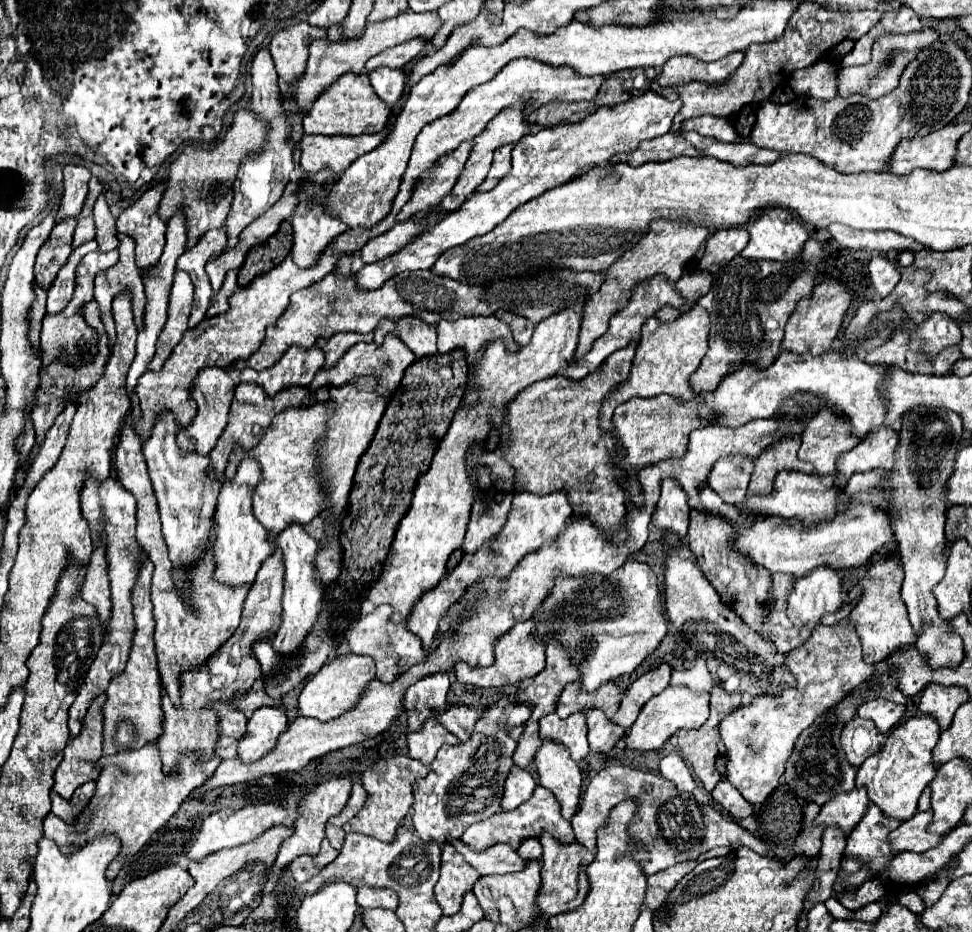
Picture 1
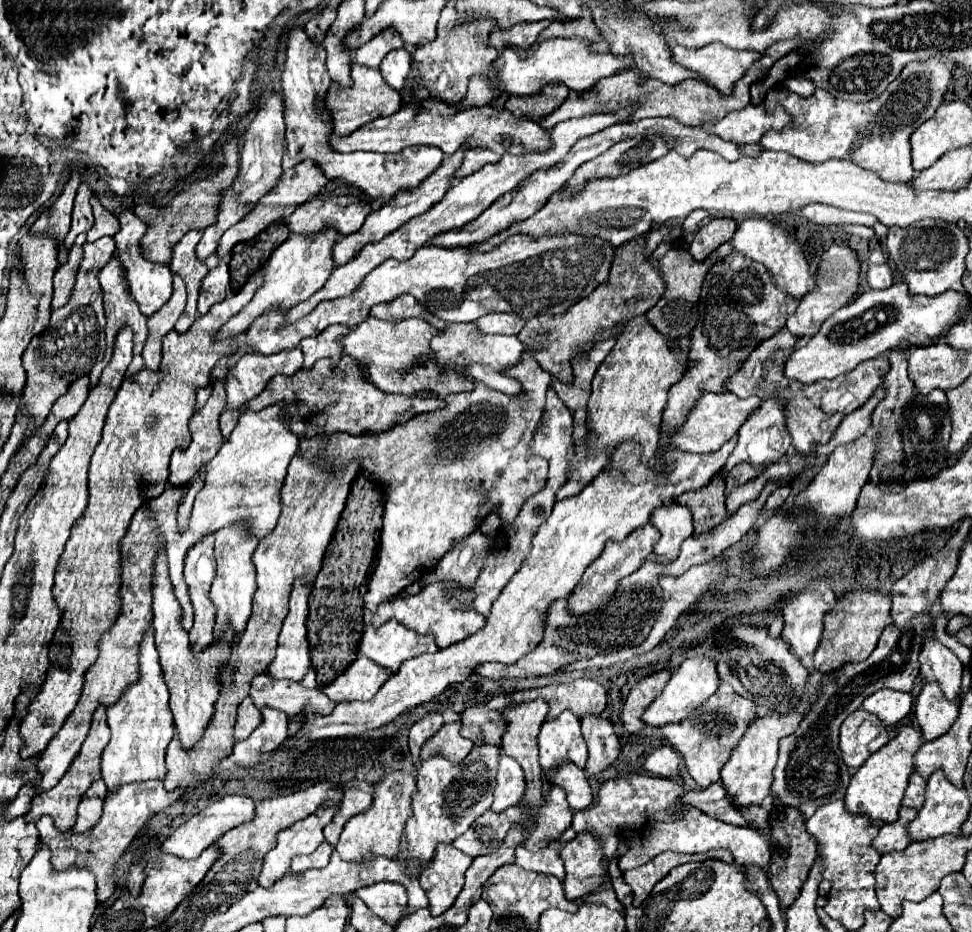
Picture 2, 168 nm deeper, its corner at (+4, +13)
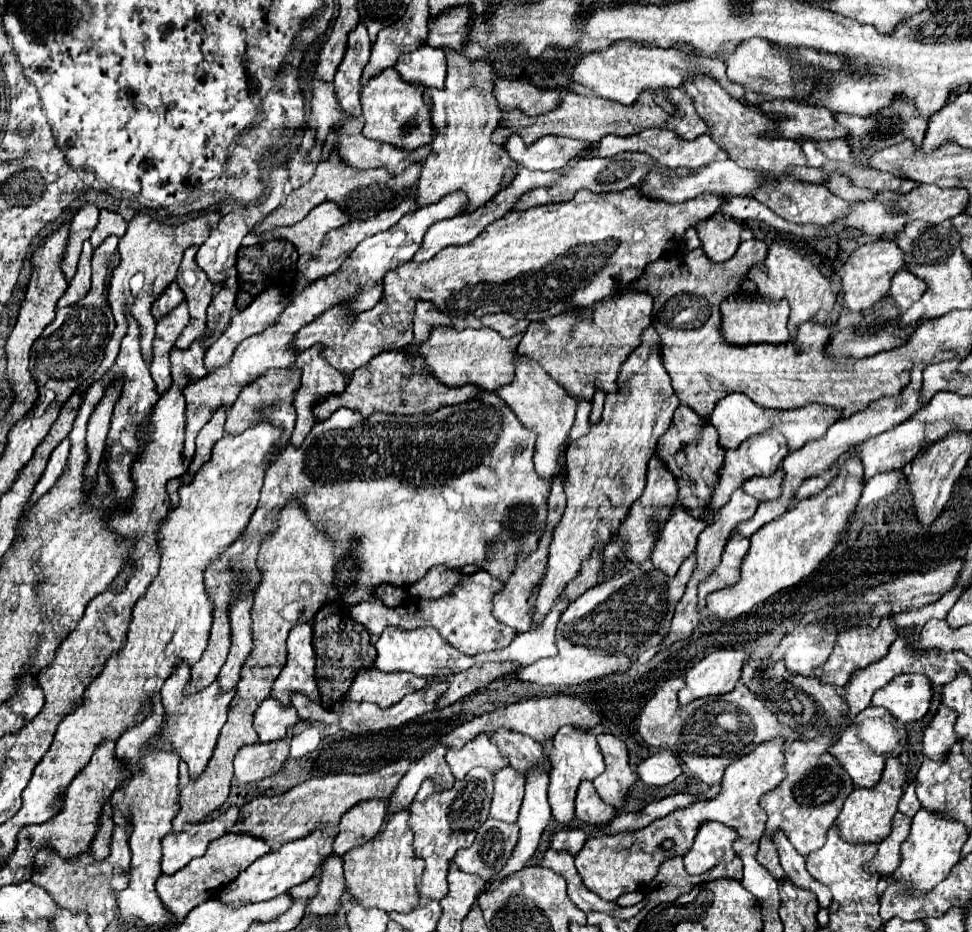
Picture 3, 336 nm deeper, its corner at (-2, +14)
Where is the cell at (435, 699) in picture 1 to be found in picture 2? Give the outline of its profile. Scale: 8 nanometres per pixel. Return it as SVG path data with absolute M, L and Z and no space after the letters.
M428 711L420 721L416 721L416 723L410 727L408 743L410 743L410 753L412 753L412 759L414 759L416 767L420 765L418 753L420 753L422 743L424 743L428 737L432 737L432 735L440 729L442 723L444 723L444 719L442 719L442 715L440 715L438 711Z

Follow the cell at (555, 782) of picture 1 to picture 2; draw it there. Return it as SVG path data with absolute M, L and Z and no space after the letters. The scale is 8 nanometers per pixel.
M570 761L560 763L558 767L550 769L546 775L550 783L556 783L566 791L566 799L572 811L586 809L592 803L592 789L588 785L584 771L572 765Z

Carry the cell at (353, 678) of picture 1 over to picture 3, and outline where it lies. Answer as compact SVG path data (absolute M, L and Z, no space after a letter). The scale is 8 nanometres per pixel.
M378 668L360 670L354 678L348 700L352 702L374 702L380 708L390 708L400 702L406 694L418 692L426 686L426 678L418 678L406 672L380 672Z

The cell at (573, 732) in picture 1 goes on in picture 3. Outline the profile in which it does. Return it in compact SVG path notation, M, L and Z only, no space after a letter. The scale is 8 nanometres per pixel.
M562 726L558 734L554 736L554 746L550 750L550 762L552 762L552 772L550 772L548 800L552 806L552 818L558 822L560 828L570 828L572 822L576 820L574 800L576 800L578 784L582 780L592 782L596 776L600 776L604 772L604 760L596 744L596 738L590 732L576 730L572 726Z

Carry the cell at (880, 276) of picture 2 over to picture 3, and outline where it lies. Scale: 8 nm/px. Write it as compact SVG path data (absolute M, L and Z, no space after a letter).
M902 270L892 280L890 296L898 302L902 310L908 310L922 296L922 292L926 292L926 282L918 280L918 276L914 276L912 272Z

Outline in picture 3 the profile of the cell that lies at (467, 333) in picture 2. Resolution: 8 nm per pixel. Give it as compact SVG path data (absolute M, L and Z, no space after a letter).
M522 356L516 358L514 382L498 388L496 394L512 408L512 412L526 428L538 432L534 466L542 478L554 480L554 476L558 476L558 460L562 460L562 454L570 444L568 434L574 424L574 404L576 404L574 398L566 396L566 392L540 368L540 364L536 364L534 360L526 360Z

